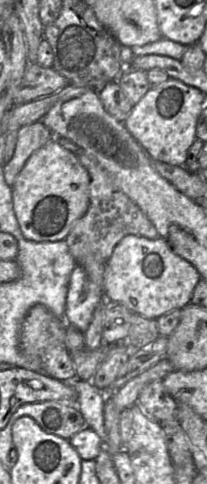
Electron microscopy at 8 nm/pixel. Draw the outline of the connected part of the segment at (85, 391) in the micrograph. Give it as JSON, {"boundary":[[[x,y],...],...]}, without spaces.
{"boundary":[[[76,376],[63,382],[70,384],[78,393],[78,410],[82,414],[85,423],[97,433],[104,444],[106,432],[103,408],[106,393]]]}

